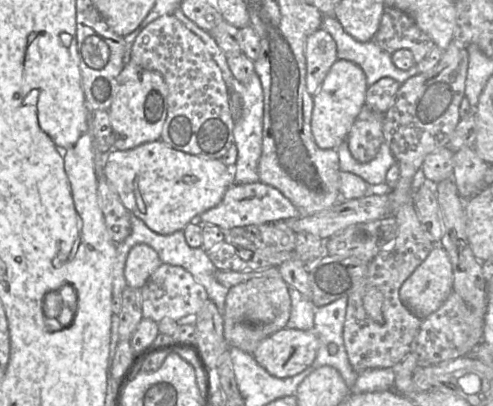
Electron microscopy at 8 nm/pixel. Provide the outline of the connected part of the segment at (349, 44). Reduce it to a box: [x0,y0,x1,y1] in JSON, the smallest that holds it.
[320,16,419,87]

